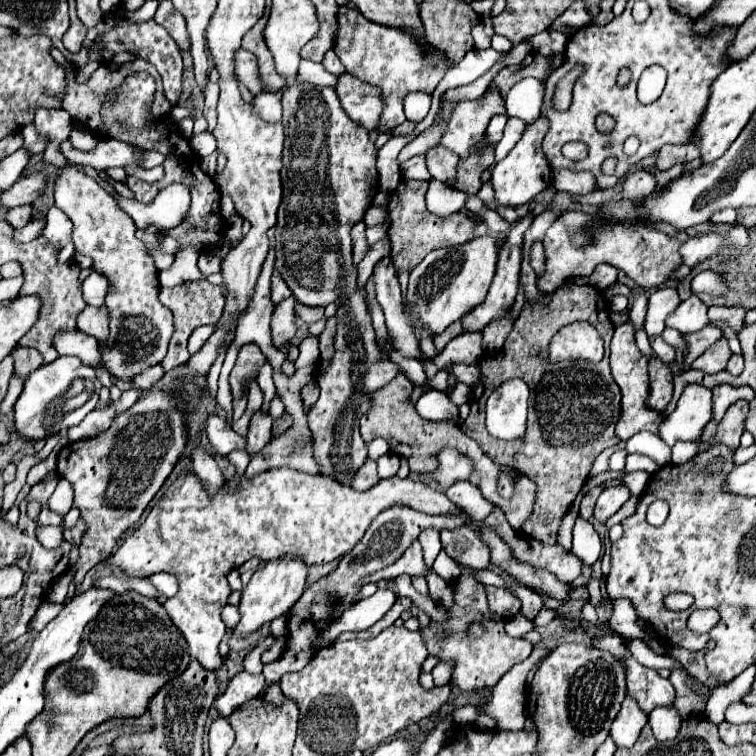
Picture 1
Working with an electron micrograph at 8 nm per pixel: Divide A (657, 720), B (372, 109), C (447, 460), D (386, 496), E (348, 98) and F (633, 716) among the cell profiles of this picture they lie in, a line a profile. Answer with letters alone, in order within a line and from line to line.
A
B E
C
D
F

